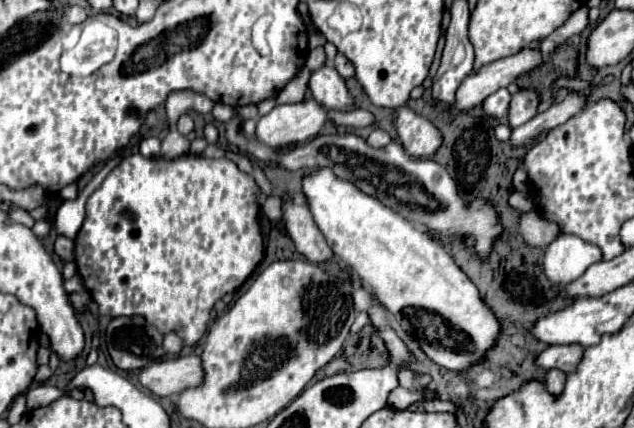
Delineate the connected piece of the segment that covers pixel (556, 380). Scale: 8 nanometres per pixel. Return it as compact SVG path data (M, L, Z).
M547 370L547 390L549 394L559 396L565 386L565 372L561 370Z

